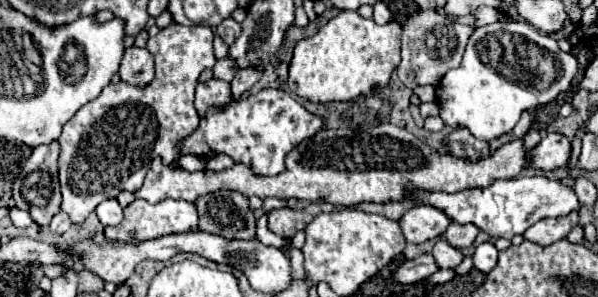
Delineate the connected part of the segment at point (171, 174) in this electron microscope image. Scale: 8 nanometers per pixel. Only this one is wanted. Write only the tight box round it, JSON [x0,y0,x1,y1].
[134,123,526,207]

